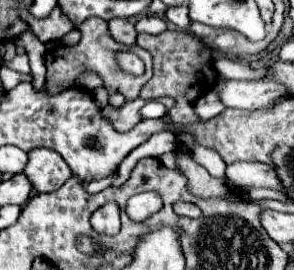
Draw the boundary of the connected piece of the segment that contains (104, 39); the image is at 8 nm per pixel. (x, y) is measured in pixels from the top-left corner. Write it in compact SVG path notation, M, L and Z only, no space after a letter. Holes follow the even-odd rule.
M88 18L86 22L82 22L78 26L78 30L82 32L82 38L78 44L74 46L56 46L52 48L52 54L50 50L46 52L46 94L60 94L62 90L68 90L68 88L76 88L78 86L78 80L84 72L94 72L100 76L104 88L108 88L110 92L120 92L126 100L134 100L138 98L142 86L152 78L152 54L140 46L126 46L122 42L116 42L110 32L108 32L108 22L102 20L102 18ZM116 50L130 50L130 52L136 52L144 66L146 66L146 72L142 76L130 76L130 74L124 74L116 62L114 62L114 52Z

